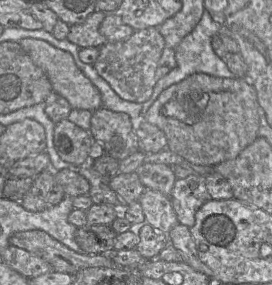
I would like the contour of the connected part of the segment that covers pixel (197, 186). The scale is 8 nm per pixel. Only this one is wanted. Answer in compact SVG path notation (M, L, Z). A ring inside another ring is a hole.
M193 174L177 179L170 195L170 201L179 223L191 228L200 207L211 200L205 177Z

